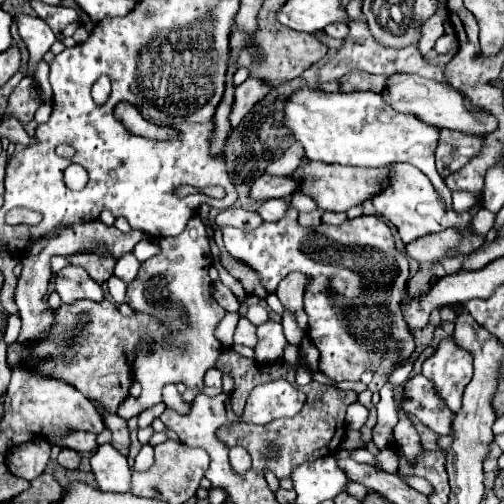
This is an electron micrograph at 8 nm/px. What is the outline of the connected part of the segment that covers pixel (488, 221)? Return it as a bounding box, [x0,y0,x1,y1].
[470,206,496,234]

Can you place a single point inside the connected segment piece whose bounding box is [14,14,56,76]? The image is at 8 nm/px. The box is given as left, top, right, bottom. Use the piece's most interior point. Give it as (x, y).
(37, 36)

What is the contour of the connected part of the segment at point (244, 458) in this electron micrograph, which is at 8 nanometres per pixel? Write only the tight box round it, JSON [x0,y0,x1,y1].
[229,446,252,474]

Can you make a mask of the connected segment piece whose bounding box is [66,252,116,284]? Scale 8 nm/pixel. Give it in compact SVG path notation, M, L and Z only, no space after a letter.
M78 252L78 254L72 254L72 256L66 256L66 260L70 264L78 264L78 266L86 268L86 272L98 284L104 284L114 274L114 266L116 266L114 256L100 256L100 254L94 254L94 252Z

